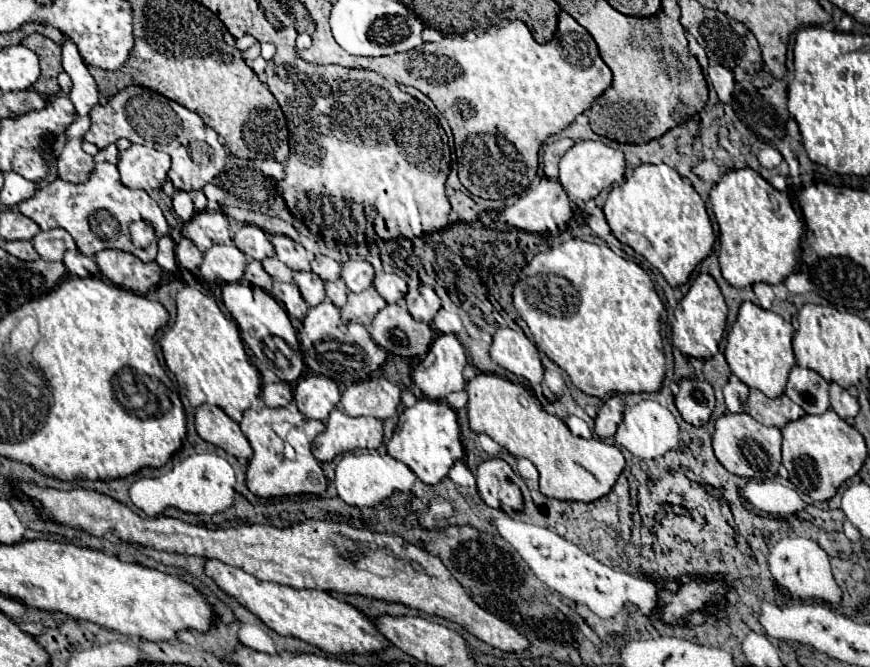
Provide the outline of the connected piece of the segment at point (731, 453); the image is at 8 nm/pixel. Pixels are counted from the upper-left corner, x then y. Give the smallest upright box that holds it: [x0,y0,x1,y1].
[713,412,781,482]

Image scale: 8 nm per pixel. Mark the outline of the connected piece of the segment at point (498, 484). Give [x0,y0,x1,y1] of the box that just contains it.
[477,458,523,512]

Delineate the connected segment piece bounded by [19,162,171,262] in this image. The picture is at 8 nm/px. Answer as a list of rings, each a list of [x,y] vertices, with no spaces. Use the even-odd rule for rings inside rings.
[[[109,162],[97,164],[95,170],[91,172],[91,178],[87,178],[87,182],[73,184],[73,182],[55,180],[55,182],[43,186],[35,194],[35,198],[19,204],[19,210],[21,210],[21,214],[25,214],[33,222],[37,222],[41,230],[51,230],[51,228],[67,230],[73,236],[77,248],[89,258],[93,258],[101,250],[113,248],[113,250],[129,252],[143,262],[149,262],[156,258],[159,238],[167,235],[171,229],[161,208],[157,206],[157,202],[145,190],[125,188],[119,180],[117,166],[109,164]],[[135,218],[149,220],[155,230],[155,239],[146,249],[135,248],[129,238],[129,224]]]

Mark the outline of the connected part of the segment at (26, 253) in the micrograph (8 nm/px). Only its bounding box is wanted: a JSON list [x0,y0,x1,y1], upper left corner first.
[3,240,39,262]

